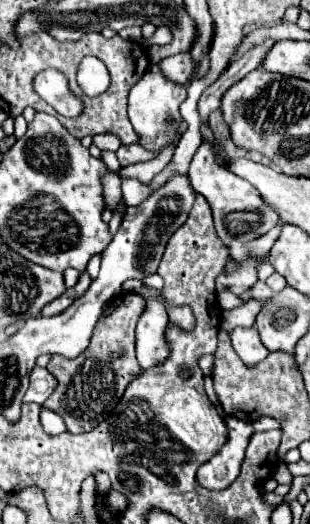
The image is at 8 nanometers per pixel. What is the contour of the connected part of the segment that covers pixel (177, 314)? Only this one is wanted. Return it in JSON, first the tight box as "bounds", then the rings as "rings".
{"bounds":[169,306,192,331],"rings":[[[179,306],[179,308],[169,308],[169,316],[171,320],[175,320],[175,324],[179,324],[182,330],[190,331],[192,329],[192,310],[188,306]]]}

